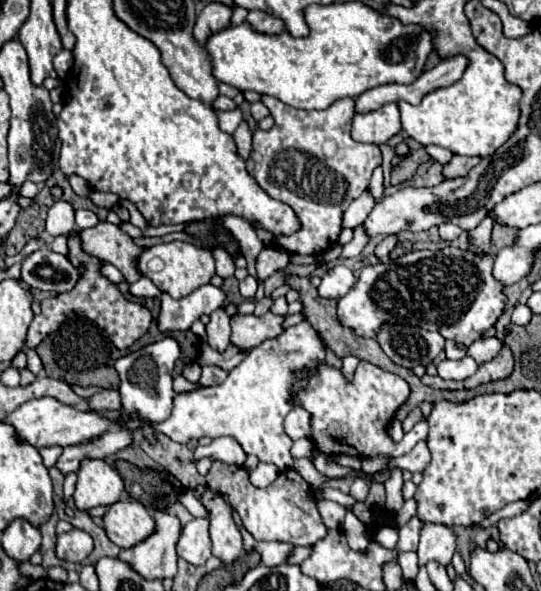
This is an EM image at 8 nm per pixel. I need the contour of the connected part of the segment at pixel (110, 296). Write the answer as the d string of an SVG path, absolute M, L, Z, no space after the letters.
M70 233L68 235L68 259L74 267L78 265L84 265L86 271L80 275L76 287L70 291L70 293L60 293L56 297L48 297L40 303L42 311L40 315L34 317L30 329L28 329L28 337L26 337L26 345L28 347L36 347L44 337L48 337L50 333L58 331L62 323L66 323L68 319L72 319L74 315L80 315L80 317L86 317L90 321L94 321L100 329L106 331L106 335L112 339L112 343L124 351L128 349L132 343L136 343L150 327L150 321L152 321L152 315L150 311L140 305L140 303L132 303L128 301L120 289L110 283L104 275L100 275L100 267L102 267L102 259L98 257L92 257L88 255L84 249L82 249L82 243L80 243L80 233Z

